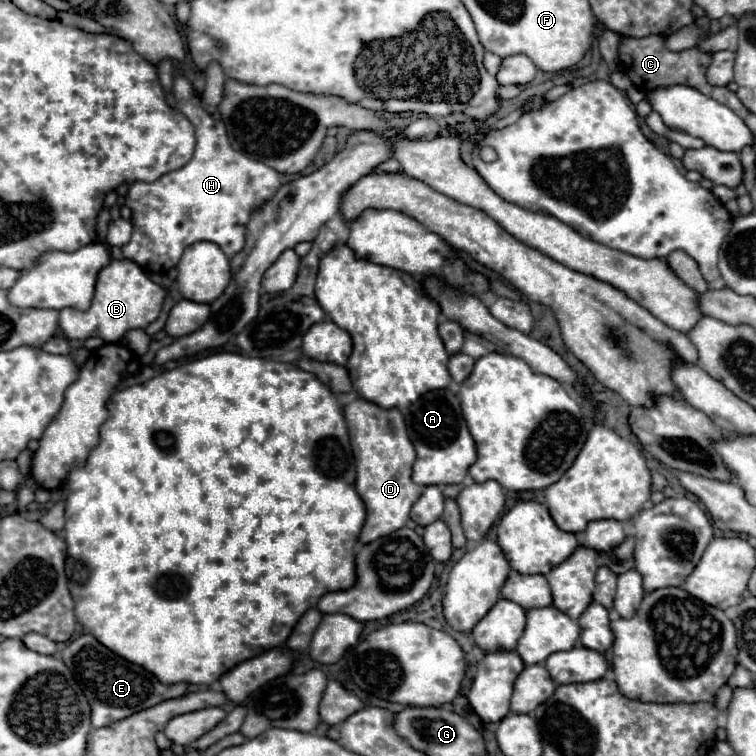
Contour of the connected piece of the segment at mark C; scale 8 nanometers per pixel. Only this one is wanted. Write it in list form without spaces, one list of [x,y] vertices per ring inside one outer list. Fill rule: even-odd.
[[[648,36],[648,38],[624,38],[620,44],[620,64],[622,70],[628,74],[628,78],[632,80],[632,84],[642,90],[642,92],[652,92],[658,86],[690,86],[702,94],[706,94],[708,98],[714,98],[716,102],[728,106],[734,112],[742,112],[742,116],[748,112],[742,102],[738,100],[738,96],[734,92],[730,92],[728,88],[718,88],[718,86],[710,86],[706,82],[706,70],[712,62],[712,54],[700,52],[698,48],[690,48],[690,50],[682,50],[682,52],[668,52],[664,48],[664,38],[662,36]]]

